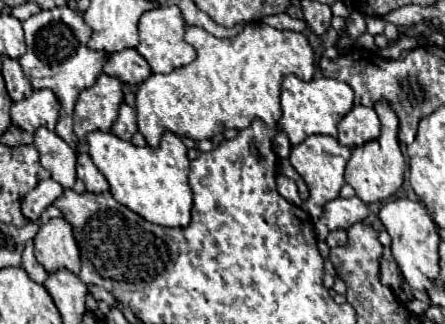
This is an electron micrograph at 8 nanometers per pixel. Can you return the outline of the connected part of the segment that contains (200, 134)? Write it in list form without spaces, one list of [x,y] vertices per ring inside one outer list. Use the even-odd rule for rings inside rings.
[[[247,24],[235,38],[215,38],[207,30],[199,26],[189,26],[185,30],[185,40],[195,46],[197,58],[173,70],[171,74],[151,74],[147,80],[139,84],[137,90],[137,126],[145,136],[149,146],[159,146],[161,134],[165,130],[175,132],[177,136],[187,136],[193,140],[205,140],[213,134],[223,132],[225,128],[241,130],[253,122],[253,118],[261,118],[263,122],[275,126],[281,116],[279,108],[279,88],[287,74],[295,74],[303,80],[311,80],[315,74],[315,50],[309,40],[301,32],[293,30],[277,30],[267,24]]]

